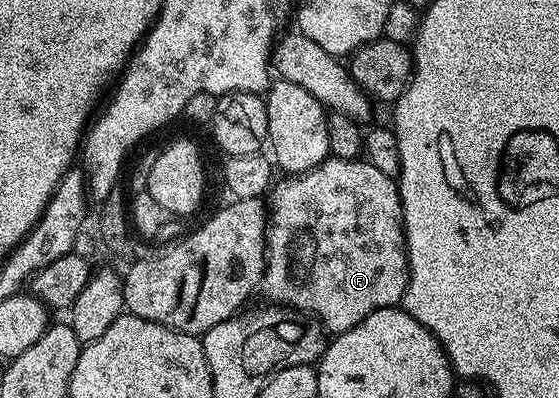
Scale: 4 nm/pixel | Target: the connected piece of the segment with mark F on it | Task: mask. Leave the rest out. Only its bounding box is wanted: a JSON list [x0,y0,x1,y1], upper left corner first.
[260,156,409,334]

